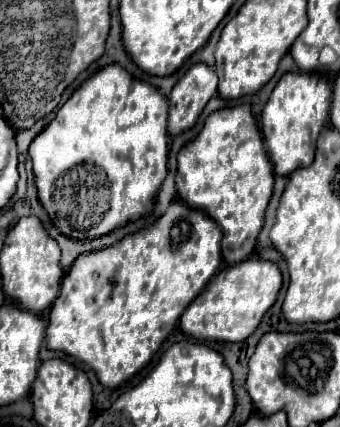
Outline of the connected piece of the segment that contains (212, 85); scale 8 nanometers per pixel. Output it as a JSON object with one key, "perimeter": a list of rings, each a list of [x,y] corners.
{"perimeter":[[[196,63],[186,75],[176,83],[168,101],[170,101],[170,135],[178,135],[196,125],[206,103],[216,95],[218,77],[214,69],[206,63]]]}

